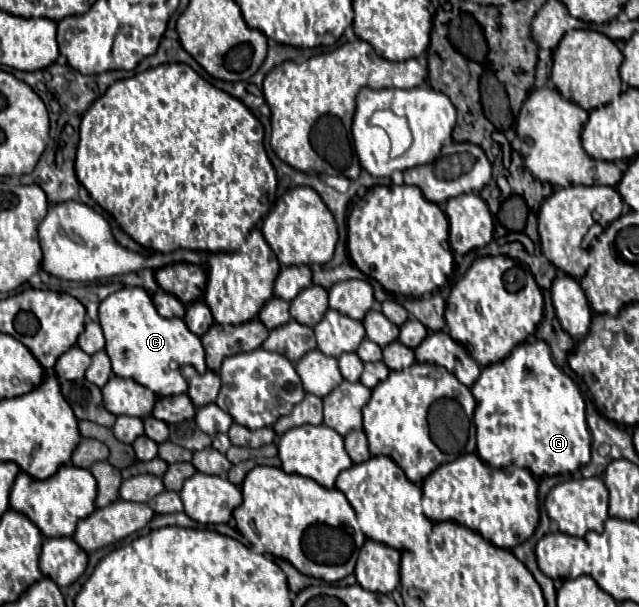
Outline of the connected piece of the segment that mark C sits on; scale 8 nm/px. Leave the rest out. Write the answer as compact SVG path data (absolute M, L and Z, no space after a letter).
M124 287L108 295L98 307L98 317L114 375L134 379L158 397L186 393L186 379L182 375L184 365L192 365L200 375L208 369L200 337L194 335L182 319L158 315L150 295L142 287Z

